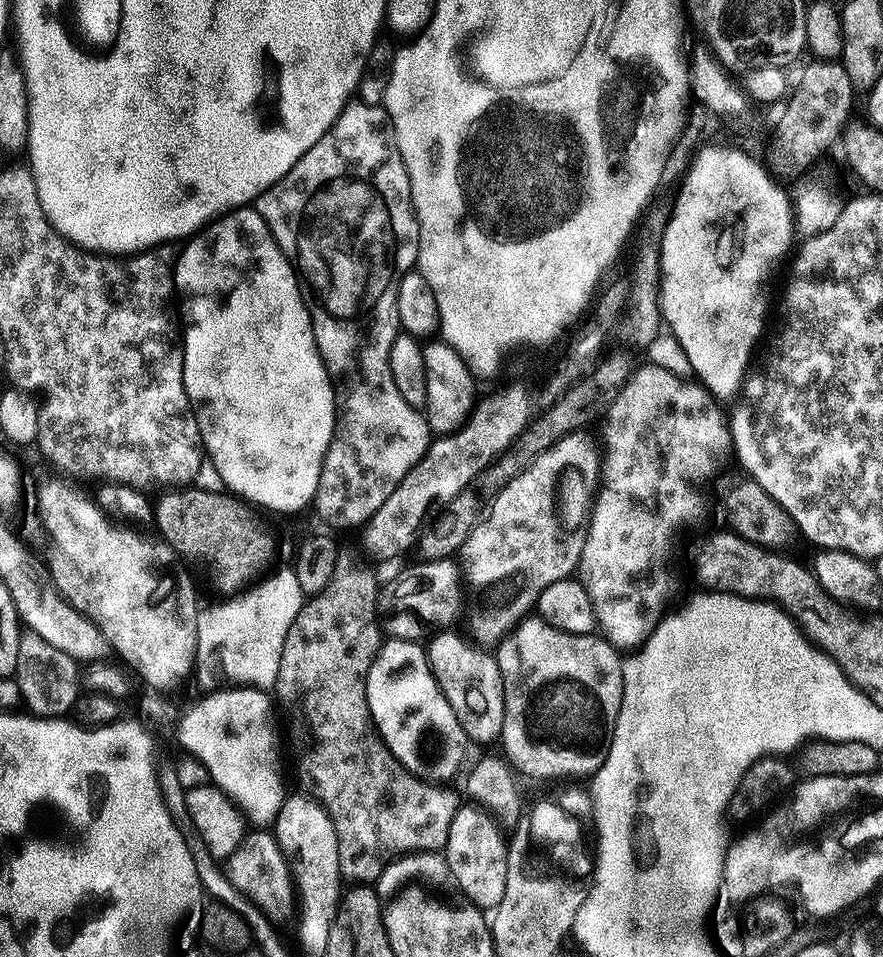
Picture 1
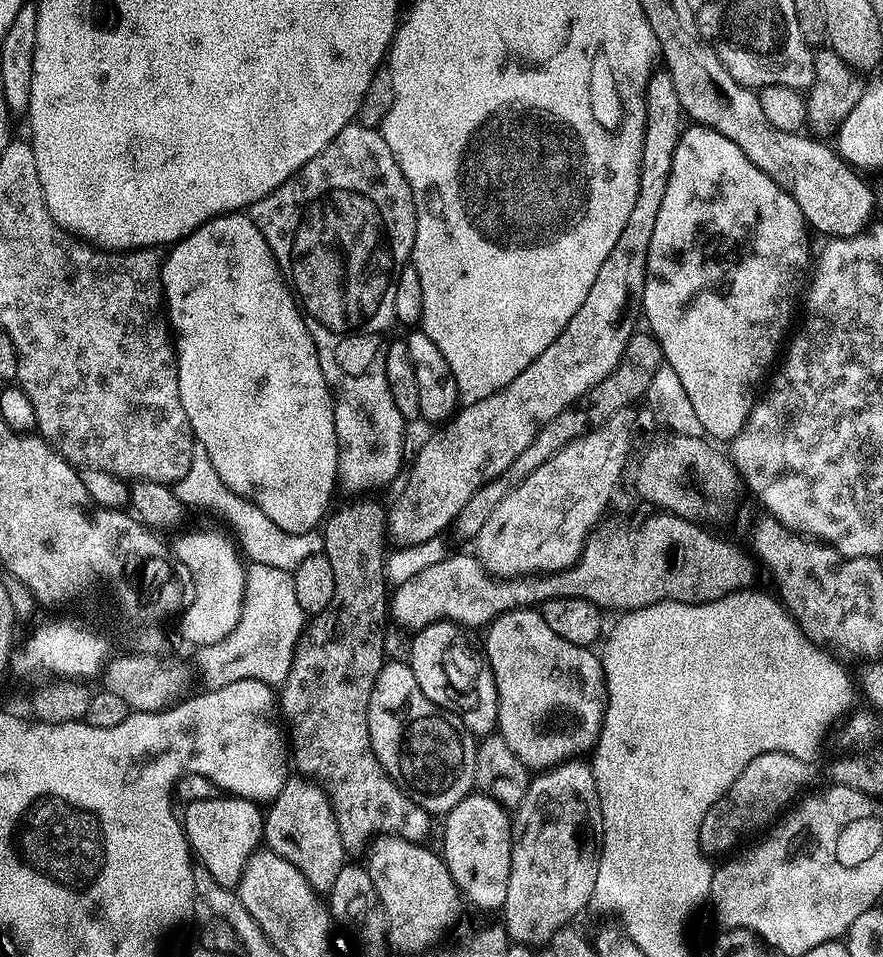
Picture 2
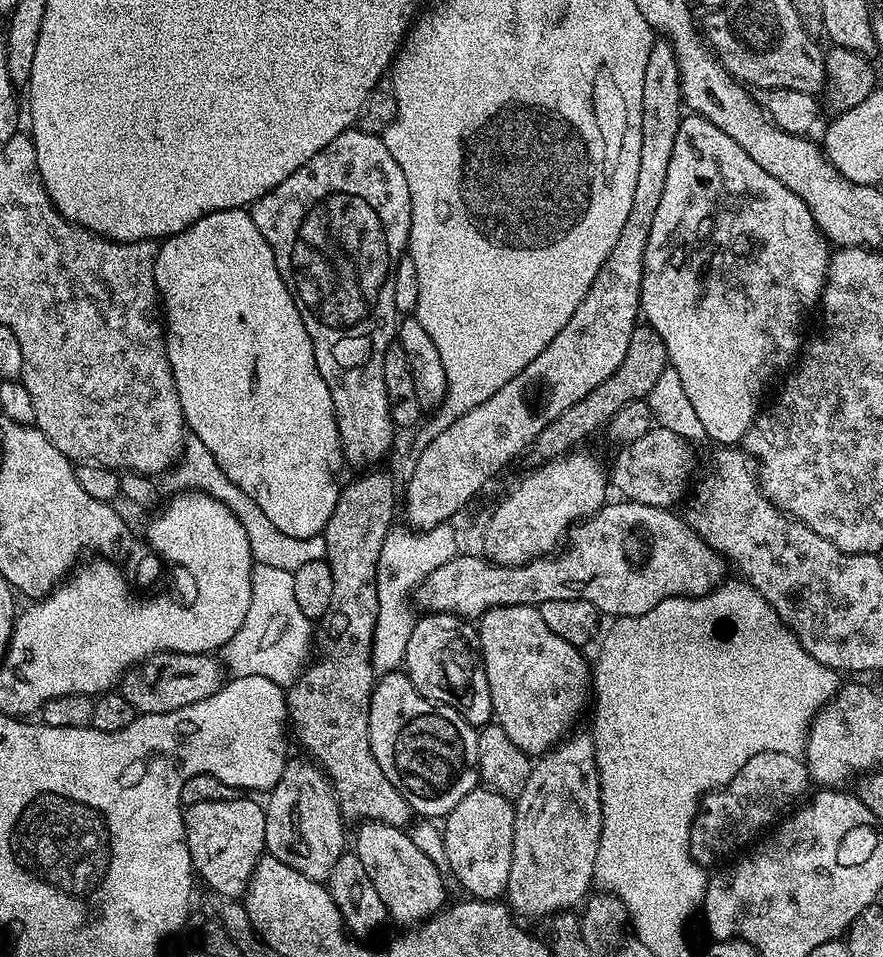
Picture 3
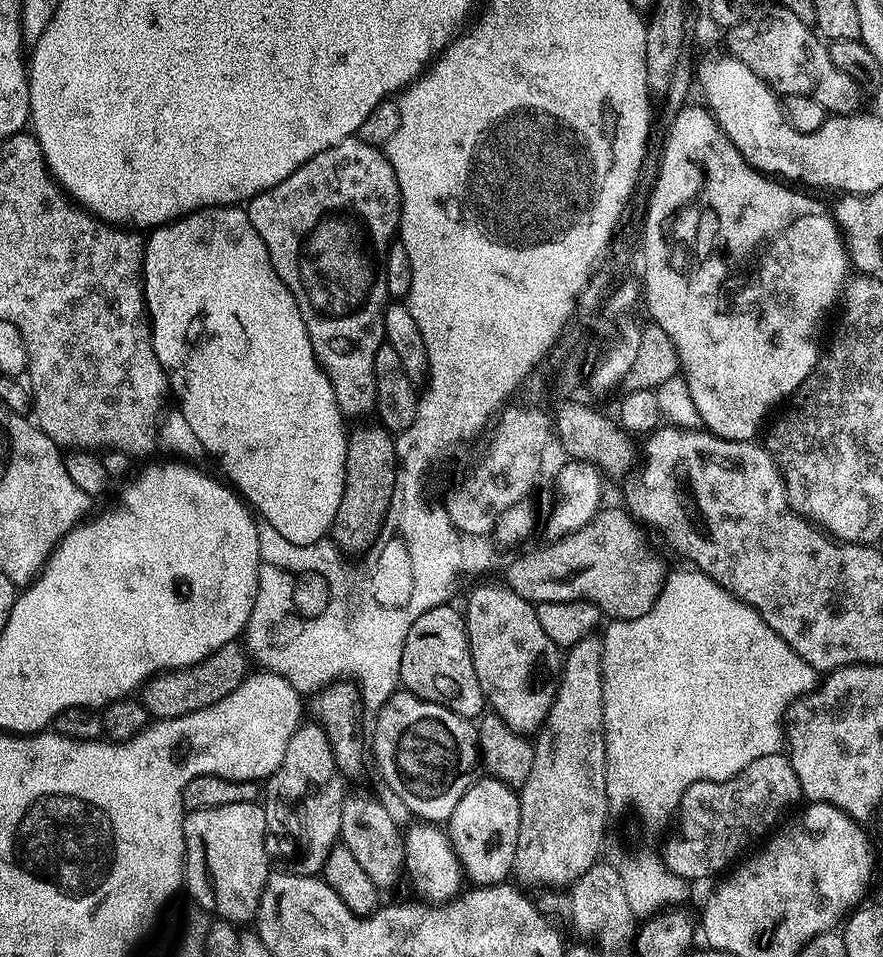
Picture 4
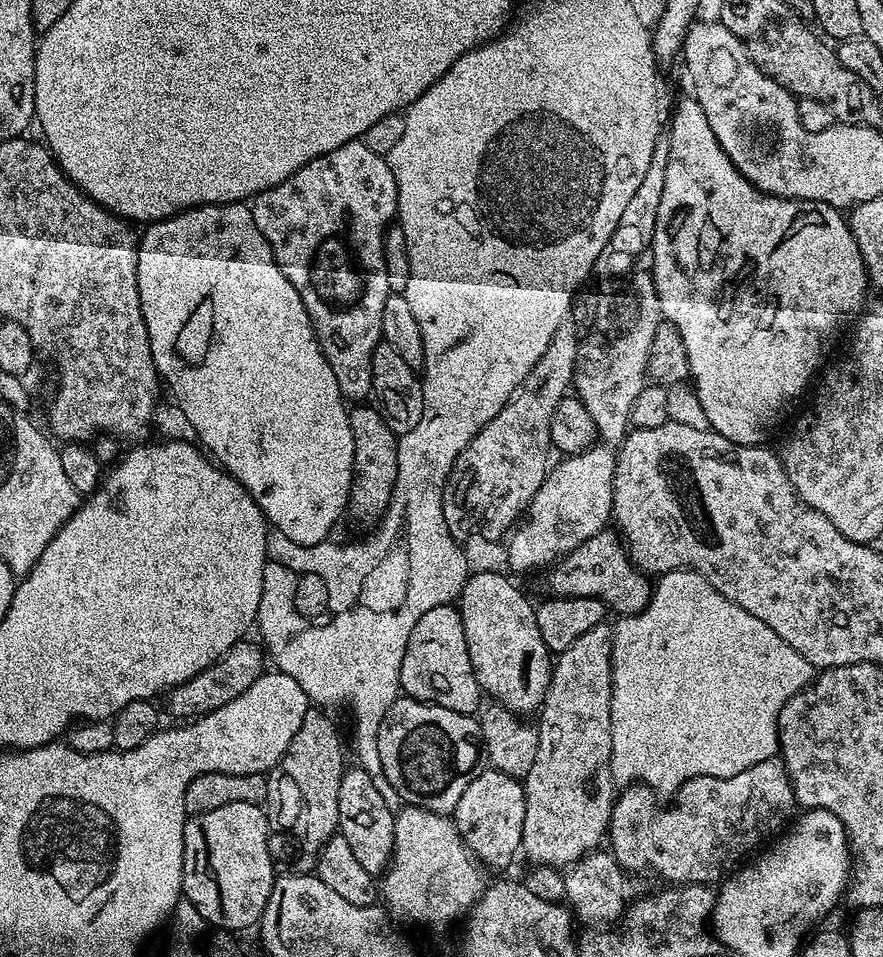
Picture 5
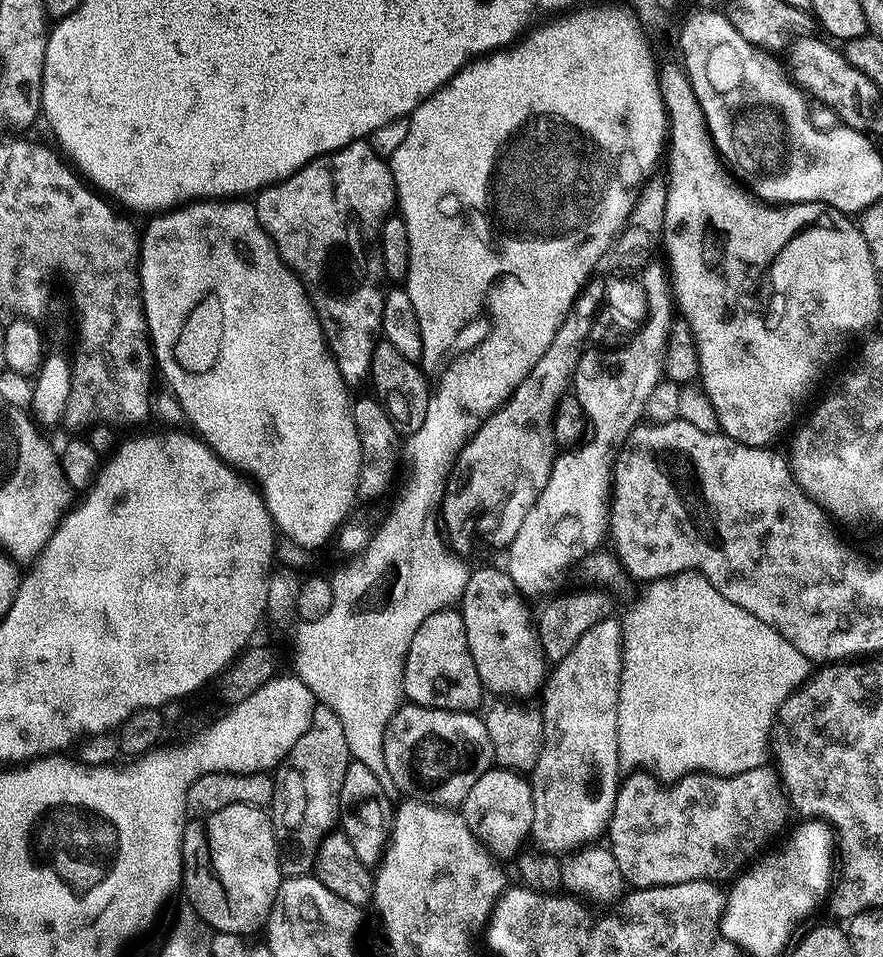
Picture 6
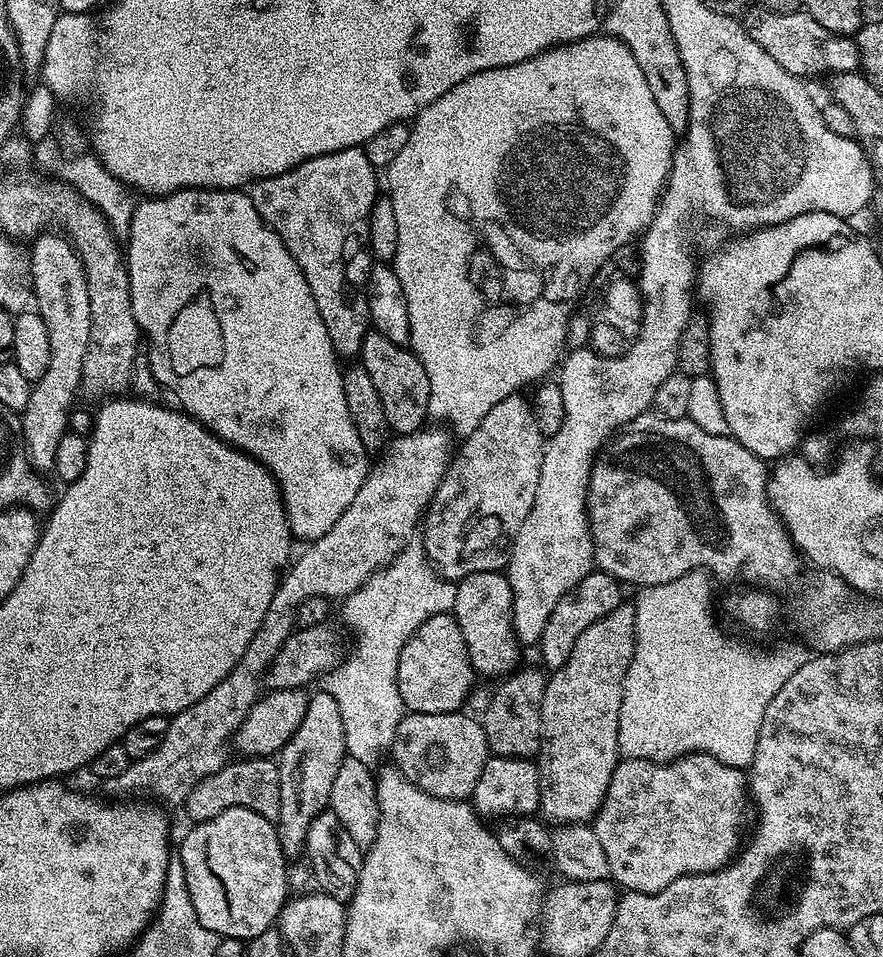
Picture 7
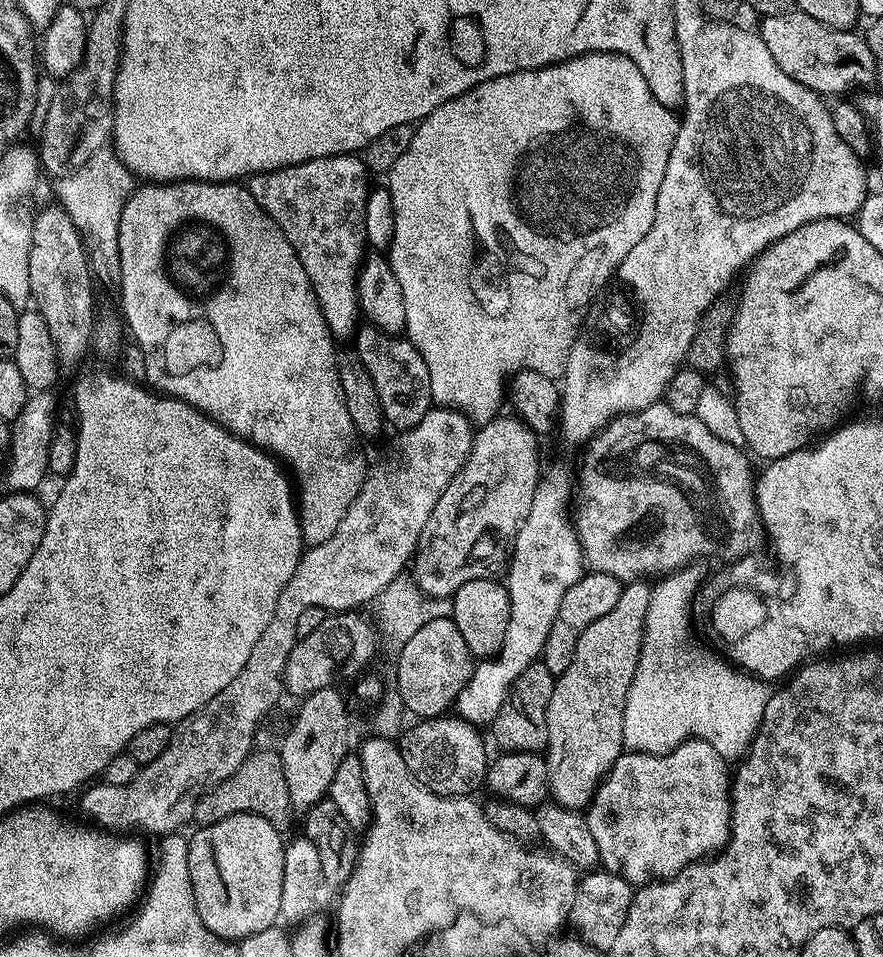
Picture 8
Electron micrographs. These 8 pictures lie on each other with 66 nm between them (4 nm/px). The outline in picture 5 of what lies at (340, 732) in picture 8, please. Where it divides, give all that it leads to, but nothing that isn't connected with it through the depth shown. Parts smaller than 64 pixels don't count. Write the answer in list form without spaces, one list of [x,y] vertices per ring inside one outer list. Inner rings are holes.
[[[309,710],[286,754],[267,773],[268,827],[273,833],[289,836],[300,847],[296,852],[295,868],[300,874],[308,874],[315,869],[316,858],[324,849],[324,843],[337,835],[340,826],[338,786],[342,786],[346,771],[344,748],[340,745],[340,732],[335,722],[324,712],[327,711]]]

